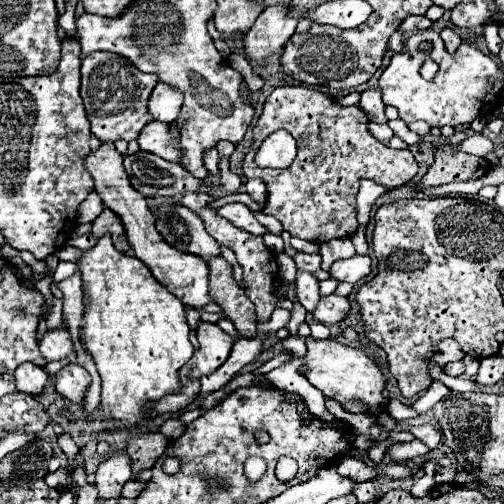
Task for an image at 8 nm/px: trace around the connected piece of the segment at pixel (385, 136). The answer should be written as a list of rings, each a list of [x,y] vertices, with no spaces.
[[[369,122],[369,130],[373,132],[375,138],[379,138],[381,142],[389,142],[393,138],[393,130],[387,124],[373,124]]]

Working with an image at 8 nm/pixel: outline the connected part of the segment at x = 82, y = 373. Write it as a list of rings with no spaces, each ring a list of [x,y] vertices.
[[[67,364],[53,376],[53,380],[55,380],[55,388],[61,396],[69,398],[71,402],[81,402],[87,386],[91,382],[91,376],[83,366]]]

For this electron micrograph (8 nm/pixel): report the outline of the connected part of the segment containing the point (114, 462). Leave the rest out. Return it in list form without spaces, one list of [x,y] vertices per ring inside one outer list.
[[[125,450],[109,454],[97,468],[95,486],[99,490],[99,498],[119,498],[121,488],[127,480],[131,480],[131,458]]]

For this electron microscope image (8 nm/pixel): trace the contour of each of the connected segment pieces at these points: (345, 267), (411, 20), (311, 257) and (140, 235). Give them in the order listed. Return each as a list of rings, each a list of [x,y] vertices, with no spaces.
[[[353,256],[345,260],[337,260],[331,264],[331,278],[339,282],[359,282],[371,272],[371,258],[369,256]]]
[[[407,16],[401,26],[399,26],[399,32],[403,36],[409,36],[413,30],[423,30],[423,28],[429,28],[431,26],[431,20],[427,16]]]
[[[297,252],[295,254],[295,264],[299,272],[317,272],[321,268],[321,256],[319,254],[305,254],[305,252]]]
[[[101,142],[97,150],[93,150],[85,158],[85,170],[91,172],[93,182],[95,182],[95,192],[103,200],[107,208],[111,208],[121,220],[123,226],[127,228],[127,238],[133,248],[133,254],[147,264],[147,268],[153,272],[153,276],[169,290],[173,292],[185,306],[201,310],[209,302],[213,302],[209,294],[209,266],[201,256],[195,254],[185,254],[175,248],[171,248],[155,230],[155,216],[149,210],[145,198],[131,186],[127,172],[123,168],[123,156],[115,150],[111,142]]]

